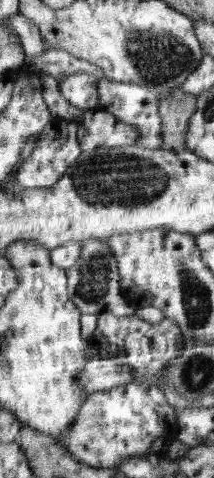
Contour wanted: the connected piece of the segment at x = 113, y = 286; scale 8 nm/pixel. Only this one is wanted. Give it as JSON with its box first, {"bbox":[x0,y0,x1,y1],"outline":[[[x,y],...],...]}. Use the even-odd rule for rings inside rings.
{"bbox":[68,238,136,316],"outline":[[[90,238],[82,240],[80,260],[74,262],[68,273],[68,292],[70,300],[78,305],[81,313],[112,313],[117,316],[129,316],[135,313],[136,307],[128,303],[120,289],[120,274],[116,265],[116,256],[112,256],[112,249],[106,244],[106,238]]]}

